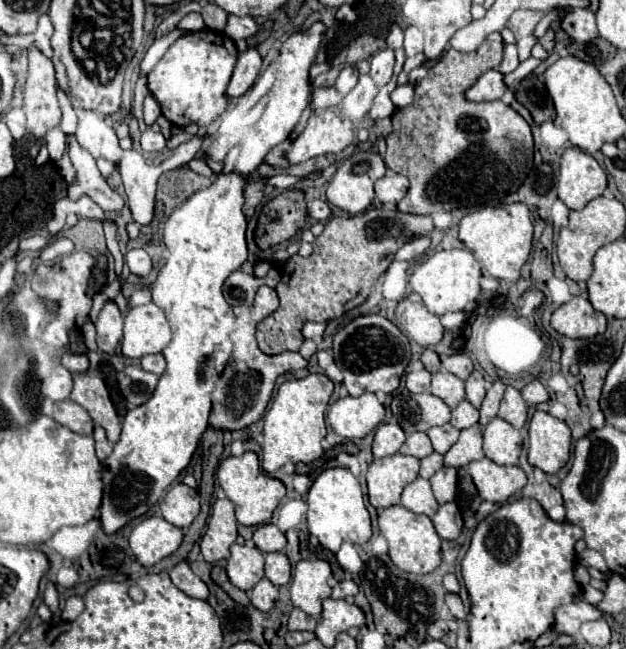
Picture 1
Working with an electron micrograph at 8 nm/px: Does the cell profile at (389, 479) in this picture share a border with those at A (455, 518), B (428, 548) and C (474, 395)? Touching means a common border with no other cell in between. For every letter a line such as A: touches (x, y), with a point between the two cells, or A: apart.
A: apart
B: touches (389, 506)
C: apart

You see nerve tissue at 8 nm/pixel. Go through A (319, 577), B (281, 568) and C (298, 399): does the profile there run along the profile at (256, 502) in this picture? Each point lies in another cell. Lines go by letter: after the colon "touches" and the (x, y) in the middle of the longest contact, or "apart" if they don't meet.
A: apart
B: apart
C: touches (263, 468)

